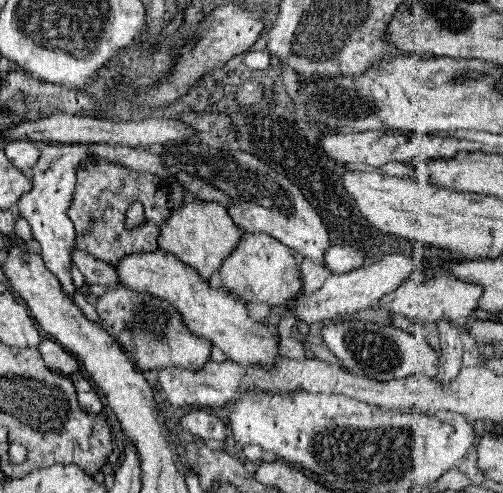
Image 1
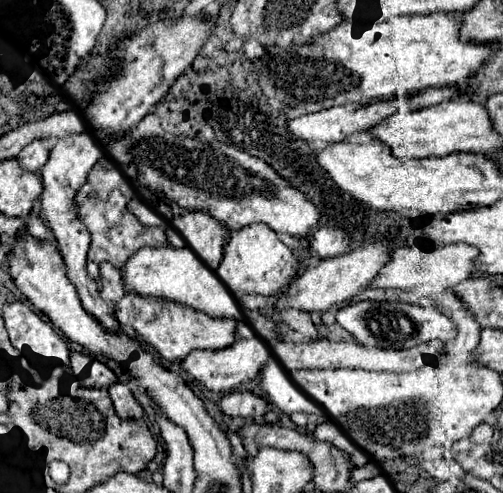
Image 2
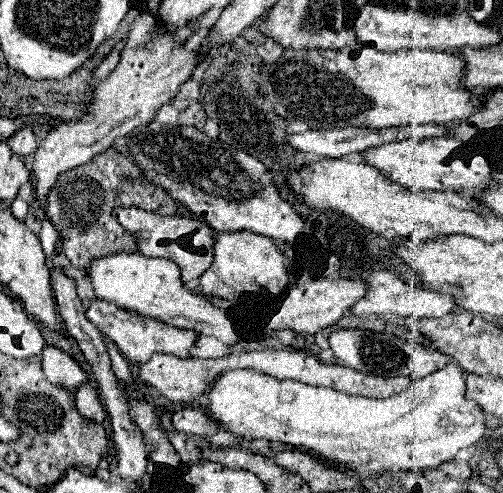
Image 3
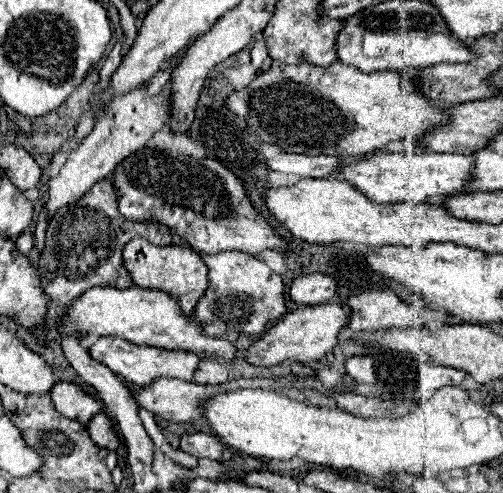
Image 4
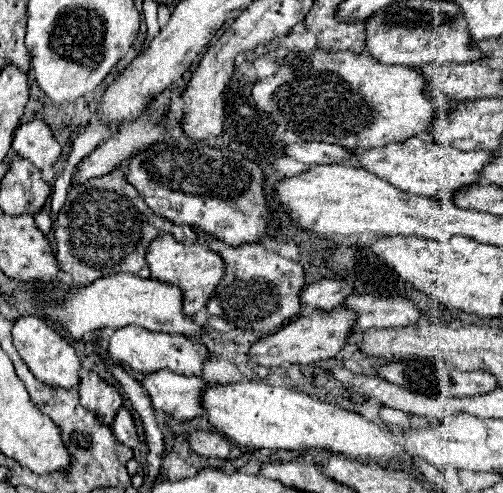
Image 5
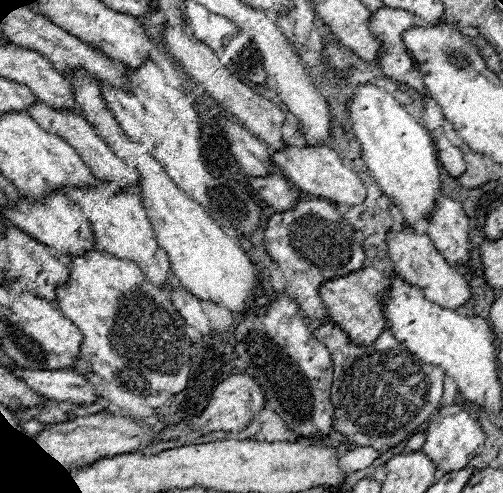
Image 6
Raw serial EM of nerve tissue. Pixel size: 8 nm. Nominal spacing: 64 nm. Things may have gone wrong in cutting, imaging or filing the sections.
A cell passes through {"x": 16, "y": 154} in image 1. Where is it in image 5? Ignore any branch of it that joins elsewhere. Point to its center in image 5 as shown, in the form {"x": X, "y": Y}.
{"x": 34, "y": 142}

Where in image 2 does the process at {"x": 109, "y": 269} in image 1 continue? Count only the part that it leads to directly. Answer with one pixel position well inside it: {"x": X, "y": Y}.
{"x": 113, "y": 274}

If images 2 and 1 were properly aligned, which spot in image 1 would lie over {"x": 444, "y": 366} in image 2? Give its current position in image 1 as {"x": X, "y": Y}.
{"x": 425, "y": 404}

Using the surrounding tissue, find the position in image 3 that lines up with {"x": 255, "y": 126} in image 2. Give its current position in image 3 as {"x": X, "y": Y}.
{"x": 269, "y": 134}

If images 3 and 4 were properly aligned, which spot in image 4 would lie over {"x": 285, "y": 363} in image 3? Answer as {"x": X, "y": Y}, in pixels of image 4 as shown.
{"x": 298, "y": 384}

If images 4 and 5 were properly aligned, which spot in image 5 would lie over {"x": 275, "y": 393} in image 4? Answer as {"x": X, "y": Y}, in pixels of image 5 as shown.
{"x": 289, "y": 387}

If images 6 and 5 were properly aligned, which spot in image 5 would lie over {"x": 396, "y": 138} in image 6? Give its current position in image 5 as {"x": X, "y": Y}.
{"x": 261, "y": 419}

